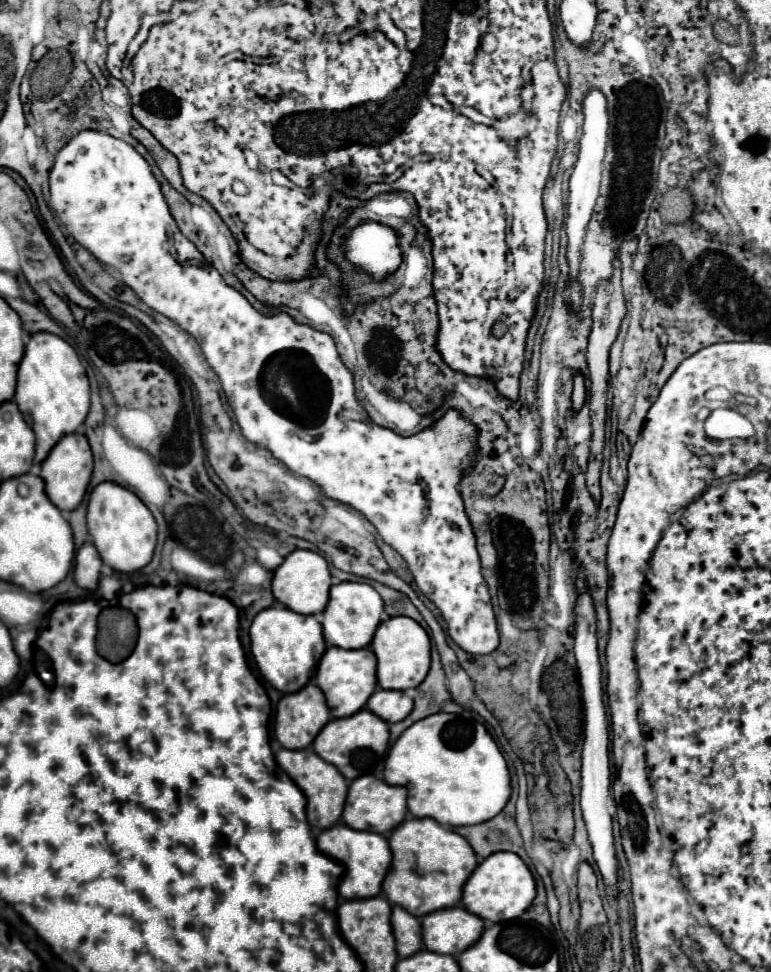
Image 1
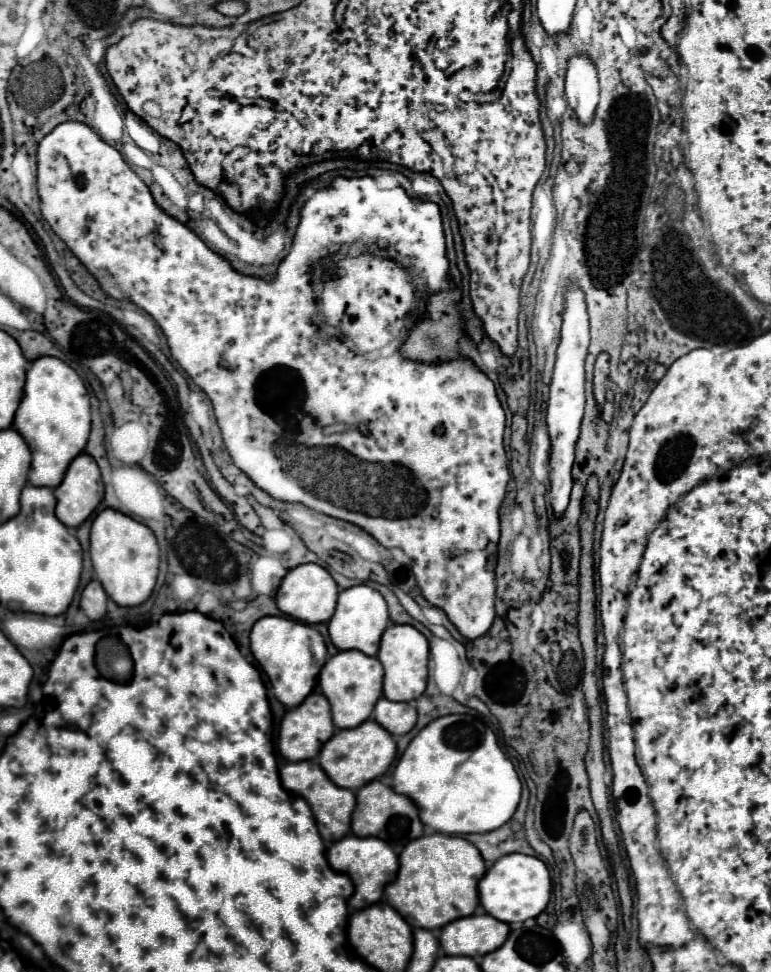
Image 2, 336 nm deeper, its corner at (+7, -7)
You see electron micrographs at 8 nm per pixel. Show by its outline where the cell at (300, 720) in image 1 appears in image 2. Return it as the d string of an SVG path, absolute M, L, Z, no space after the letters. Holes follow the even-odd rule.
M313 692L297 708L289 710L283 716L281 728L279 728L279 752L289 762L311 760L311 758L315 758L319 754L321 746L333 736L333 732L335 732L335 726L331 722L329 702L321 692Z

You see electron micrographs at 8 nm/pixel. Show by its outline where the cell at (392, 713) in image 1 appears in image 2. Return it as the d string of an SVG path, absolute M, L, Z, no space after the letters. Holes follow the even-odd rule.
M379 698L373 710L373 720L391 734L407 734L417 720L417 710L409 702L391 702Z

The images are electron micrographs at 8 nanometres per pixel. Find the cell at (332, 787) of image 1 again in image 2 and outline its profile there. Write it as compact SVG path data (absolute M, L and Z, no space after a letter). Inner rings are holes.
M305 760L305 762L287 762L281 770L281 784L283 788L287 788L289 792L301 796L307 800L307 804L311 806L315 820L317 820L317 828L319 834L323 838L323 842L327 846L331 846L333 842L341 840L343 836L349 834L351 828L351 812L355 808L355 794L351 790L345 790L333 782L329 782L327 774L321 770L321 766L315 760Z

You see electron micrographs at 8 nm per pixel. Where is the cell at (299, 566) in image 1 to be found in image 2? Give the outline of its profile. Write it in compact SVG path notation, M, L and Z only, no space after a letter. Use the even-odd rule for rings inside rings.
M301 564L287 572L287 576L283 578L283 582L277 590L275 602L283 614L287 614L299 622L305 622L305 624L319 624L319 622L329 622L329 618L333 616L335 604L337 604L337 594L339 594L339 586L335 584L331 574L323 566Z

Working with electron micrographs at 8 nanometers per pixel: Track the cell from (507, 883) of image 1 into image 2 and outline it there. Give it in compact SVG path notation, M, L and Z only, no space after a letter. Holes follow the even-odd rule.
M507 854L499 858L479 880L479 904L485 912L505 924L521 924L527 918L537 918L551 896L551 878L547 866L535 858L525 854Z

